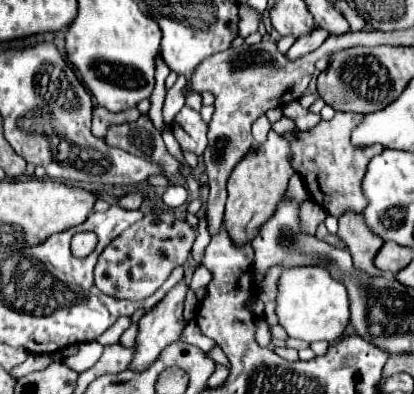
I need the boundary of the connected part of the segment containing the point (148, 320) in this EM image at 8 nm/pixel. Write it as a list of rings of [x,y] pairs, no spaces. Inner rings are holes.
[[[181,281],[175,289],[171,289],[171,291],[165,295],[165,299],[163,299],[155,309],[151,309],[149,313],[145,313],[145,315],[139,319],[139,323],[137,323],[139,331],[137,331],[137,339],[135,339],[135,345],[133,345],[133,349],[135,349],[135,351],[133,351],[133,361],[129,363],[127,369],[133,369],[133,373],[141,373],[141,371],[149,369],[149,365],[157,359],[157,355],[159,355],[167,345],[175,343],[175,341],[181,337],[181,331],[183,331],[183,327],[187,325],[187,321],[183,319],[183,299],[185,299],[185,293],[187,293],[187,283]]]

